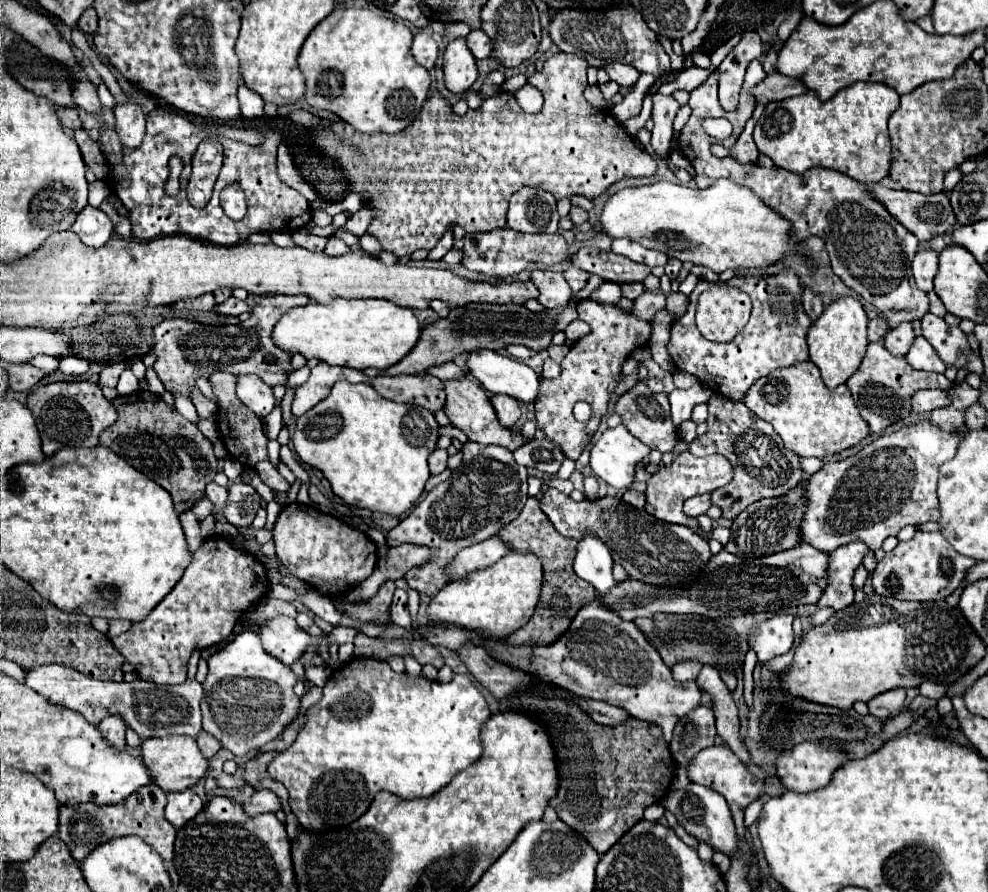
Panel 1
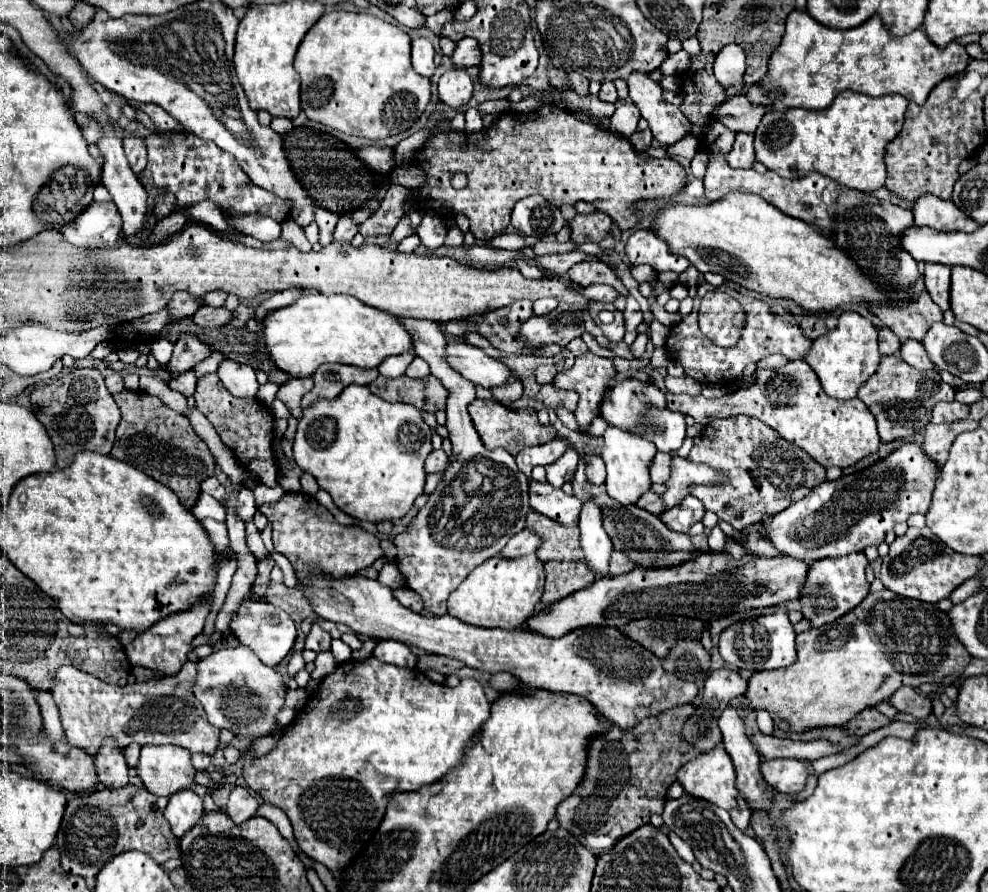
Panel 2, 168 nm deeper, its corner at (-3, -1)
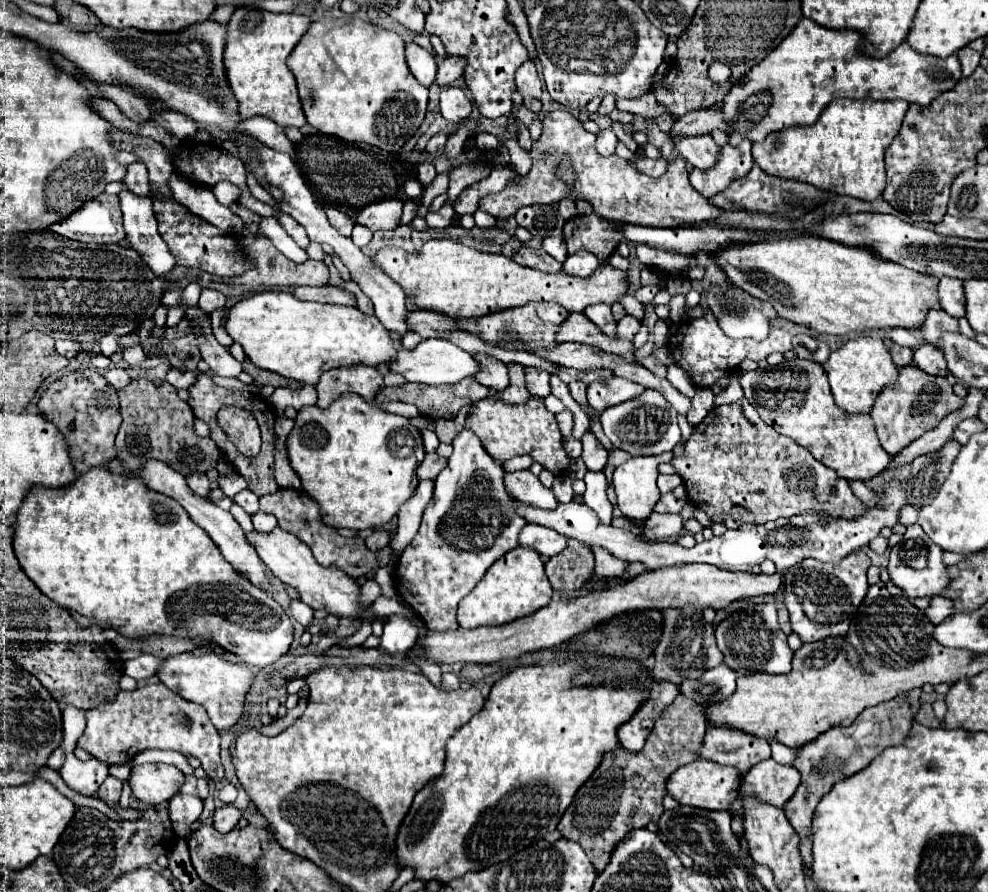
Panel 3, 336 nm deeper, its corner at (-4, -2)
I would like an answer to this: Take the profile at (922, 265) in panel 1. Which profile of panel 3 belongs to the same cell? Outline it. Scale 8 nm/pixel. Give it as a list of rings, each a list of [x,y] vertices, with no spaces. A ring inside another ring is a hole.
[[[940,277],[938,283],[938,297],[940,297],[940,307],[952,315],[952,317],[964,317],[964,291],[962,291],[962,281],[956,281],[952,277]]]

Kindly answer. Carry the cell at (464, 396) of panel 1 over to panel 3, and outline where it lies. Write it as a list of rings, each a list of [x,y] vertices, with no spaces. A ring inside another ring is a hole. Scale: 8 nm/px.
[[[532,397],[524,405],[510,405],[510,403],[502,403],[502,401],[482,399],[482,401],[474,403],[474,407],[470,409],[466,425],[478,435],[484,449],[500,463],[516,457],[516,455],[528,453],[544,469],[550,469],[558,475],[564,473],[566,467],[570,465],[570,459],[562,447],[562,435],[560,435],[560,429],[556,427],[554,413],[546,411],[544,401],[540,397]]]

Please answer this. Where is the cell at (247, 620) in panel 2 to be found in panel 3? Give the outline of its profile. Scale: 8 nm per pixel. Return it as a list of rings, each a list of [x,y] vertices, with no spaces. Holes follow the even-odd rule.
[[[92,467],[66,487],[32,487],[16,515],[14,553],[34,585],[70,611],[82,627],[114,627],[130,639],[152,633],[204,637],[254,667],[266,667],[278,661],[290,649],[294,637],[292,621],[280,603],[270,593],[240,577],[232,565],[224,561],[208,533],[188,517],[178,501],[146,489],[140,477],[112,473],[106,467]]]

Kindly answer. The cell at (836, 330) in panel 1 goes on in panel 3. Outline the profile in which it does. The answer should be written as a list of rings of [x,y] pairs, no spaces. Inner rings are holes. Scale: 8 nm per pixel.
[[[860,335],[856,339],[846,341],[840,349],[830,353],[828,361],[824,361],[822,367],[828,375],[836,405],[848,413],[868,413],[882,387],[896,383],[898,373],[884,341],[870,335]]]

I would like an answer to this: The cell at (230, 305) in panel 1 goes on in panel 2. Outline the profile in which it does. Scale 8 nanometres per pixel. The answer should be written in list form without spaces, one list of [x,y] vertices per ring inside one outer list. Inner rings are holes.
[[[201,306],[197,314],[193,316],[193,322],[201,328],[219,328],[225,326],[231,320],[231,312],[221,308],[211,308],[211,306]]]

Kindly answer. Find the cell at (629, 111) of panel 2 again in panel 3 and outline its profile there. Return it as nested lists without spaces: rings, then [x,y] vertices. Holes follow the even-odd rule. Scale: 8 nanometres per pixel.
[[[604,129],[602,133],[598,133],[598,139],[596,139],[596,151],[600,153],[600,155],[612,155],[614,153],[614,149],[616,149],[616,145],[618,145],[618,137],[616,137],[616,133],[612,131],[612,129]]]

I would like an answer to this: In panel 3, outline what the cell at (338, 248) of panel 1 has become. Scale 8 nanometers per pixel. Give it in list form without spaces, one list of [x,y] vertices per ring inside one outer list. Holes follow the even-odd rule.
[[[388,199],[388,201],[380,201],[380,203],[364,207],[360,215],[352,217],[352,221],[354,225],[364,225],[370,231],[380,231],[380,229],[398,227],[400,215],[402,215],[402,201]]]

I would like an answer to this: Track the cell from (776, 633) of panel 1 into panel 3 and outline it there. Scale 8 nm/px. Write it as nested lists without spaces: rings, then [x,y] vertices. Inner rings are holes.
[[[758,605],[732,613],[716,627],[716,643],[724,653],[724,663],[738,675],[748,673],[790,673],[792,649],[788,647],[786,633],[778,625],[778,613],[774,605]]]

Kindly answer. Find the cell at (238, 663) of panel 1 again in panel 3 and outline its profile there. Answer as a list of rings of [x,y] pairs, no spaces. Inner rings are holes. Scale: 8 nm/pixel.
[[[182,653],[182,655],[170,657],[170,659],[166,659],[166,663],[160,667],[160,671],[156,675],[168,689],[176,691],[178,695],[182,695],[188,701],[200,703],[206,709],[206,713],[216,729],[230,729],[232,725],[236,725],[236,721],[240,719],[244,705],[246,705],[246,693],[250,691],[254,679],[256,679],[256,673],[246,663],[242,663],[242,661],[230,663],[214,653],[206,653],[200,657]]]

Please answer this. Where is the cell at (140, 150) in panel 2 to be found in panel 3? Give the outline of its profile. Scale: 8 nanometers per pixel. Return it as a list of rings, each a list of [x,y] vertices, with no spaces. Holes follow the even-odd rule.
[[[140,161],[130,163],[126,169],[124,185],[128,185],[128,189],[136,195],[148,195],[148,169],[146,169],[146,165]]]

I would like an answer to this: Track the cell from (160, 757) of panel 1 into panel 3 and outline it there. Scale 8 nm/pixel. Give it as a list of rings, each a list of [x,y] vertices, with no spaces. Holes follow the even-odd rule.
[[[166,763],[136,765],[130,773],[132,793],[148,805],[170,801],[180,791],[182,783],[184,773],[178,767]]]

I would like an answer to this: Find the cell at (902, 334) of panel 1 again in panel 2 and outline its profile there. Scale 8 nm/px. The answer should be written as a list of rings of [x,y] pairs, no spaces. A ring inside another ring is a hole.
[[[907,340],[907,342],[903,342],[903,346],[901,346],[899,352],[901,352],[901,358],[903,358],[909,366],[913,366],[913,368],[917,368],[917,370],[933,370],[933,368],[935,368],[935,364],[931,364],[931,360],[929,360],[923,344],[917,342],[917,340]]]

